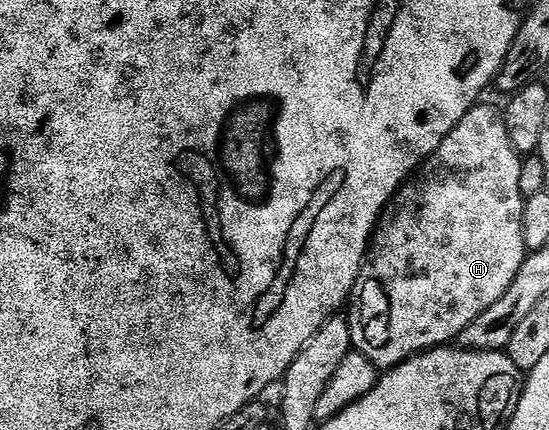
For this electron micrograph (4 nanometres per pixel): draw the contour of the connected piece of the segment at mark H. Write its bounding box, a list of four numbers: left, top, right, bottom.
[355,102,527,370]

